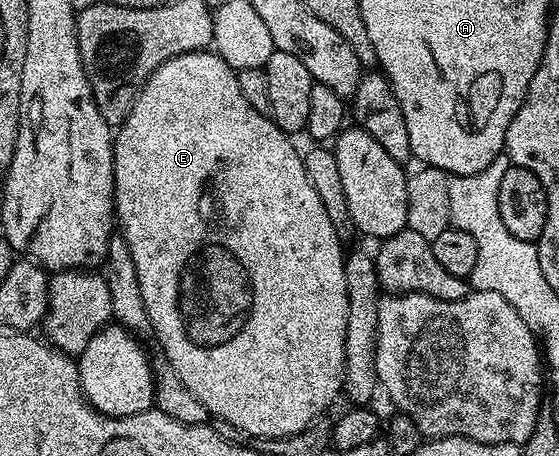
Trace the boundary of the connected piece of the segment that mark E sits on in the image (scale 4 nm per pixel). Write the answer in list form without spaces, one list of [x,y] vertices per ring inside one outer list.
[[[213,49],[188,51],[182,55],[171,57],[166,63],[159,65],[159,69],[155,69],[155,73],[151,73],[151,77],[141,87],[131,113],[121,122],[120,127],[116,128],[113,136],[115,223],[119,228],[119,234],[127,241],[127,245],[131,249],[131,257],[135,260],[135,269],[139,273],[139,290],[143,293],[143,305],[147,309],[147,317],[153,326],[152,338],[157,339],[158,345],[161,346],[158,347],[160,354],[164,355],[165,360],[173,366],[175,373],[179,373],[179,381],[183,381],[183,385],[187,385],[187,389],[191,389],[191,393],[195,393],[195,397],[199,397],[199,401],[203,401],[203,405],[209,410],[210,416],[223,421],[231,421],[231,425],[235,425],[235,429],[242,431],[246,437],[263,437],[264,439],[267,437],[287,437],[291,433],[299,433],[303,429],[307,429],[307,425],[311,425],[311,421],[315,421],[320,415],[324,415],[330,410],[328,407],[336,401],[337,395],[339,399],[345,382],[347,285],[343,282],[343,265],[345,264],[345,255],[343,250],[341,251],[343,240],[335,233],[335,225],[331,225],[331,221],[327,217],[327,209],[323,209],[323,201],[319,201],[319,193],[315,193],[311,181],[307,181],[302,152],[300,150],[297,152],[289,139],[292,138],[286,132],[279,130],[270,116],[259,113],[259,109],[255,109],[248,103],[247,97],[243,97],[243,89],[239,89],[237,71],[233,70],[231,65],[221,59],[221,56]]]

